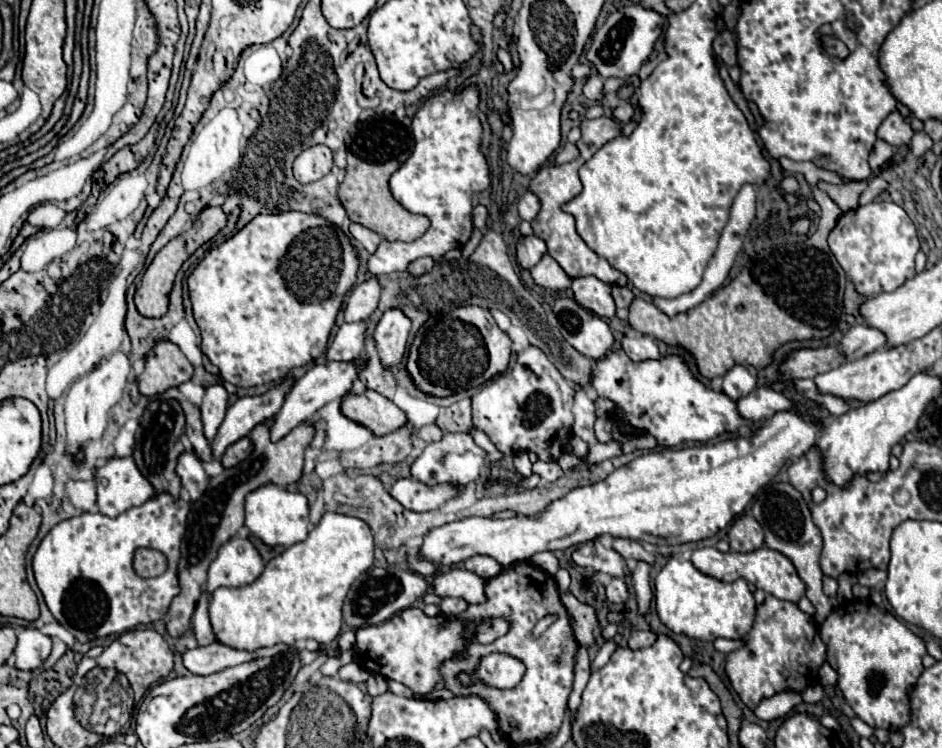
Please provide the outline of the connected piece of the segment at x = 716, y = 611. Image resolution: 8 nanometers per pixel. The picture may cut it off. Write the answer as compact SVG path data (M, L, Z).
M671 558L663 566L663 570L655 576L655 608L657 608L659 620L675 634L685 634L687 638L713 642L717 638L743 638L753 626L757 604L755 604L755 598L743 578L725 584L721 580L701 574L689 560L681 562L677 558Z

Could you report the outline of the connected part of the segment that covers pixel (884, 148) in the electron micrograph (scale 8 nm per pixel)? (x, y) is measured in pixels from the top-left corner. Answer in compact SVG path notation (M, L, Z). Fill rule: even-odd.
M877 140L875 146L873 146L873 152L869 154L869 166L871 166L871 170L877 174L881 170L881 166L891 160L891 156L893 156L893 148L887 142Z

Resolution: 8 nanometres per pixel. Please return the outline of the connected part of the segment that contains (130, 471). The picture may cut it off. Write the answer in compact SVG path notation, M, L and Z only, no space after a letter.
M111 458L103 468L97 470L97 506L105 516L117 516L131 506L139 506L155 494L155 488L141 476L133 458Z

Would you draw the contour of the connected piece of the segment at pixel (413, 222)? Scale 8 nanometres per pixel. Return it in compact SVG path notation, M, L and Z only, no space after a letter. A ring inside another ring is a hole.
M373 116L371 120L357 122L347 134L347 168L345 180L339 184L337 196L351 222L359 222L387 240L413 242L427 228L429 220L425 216L405 210L389 192L389 176L411 156L413 152L413 134L407 122Z

